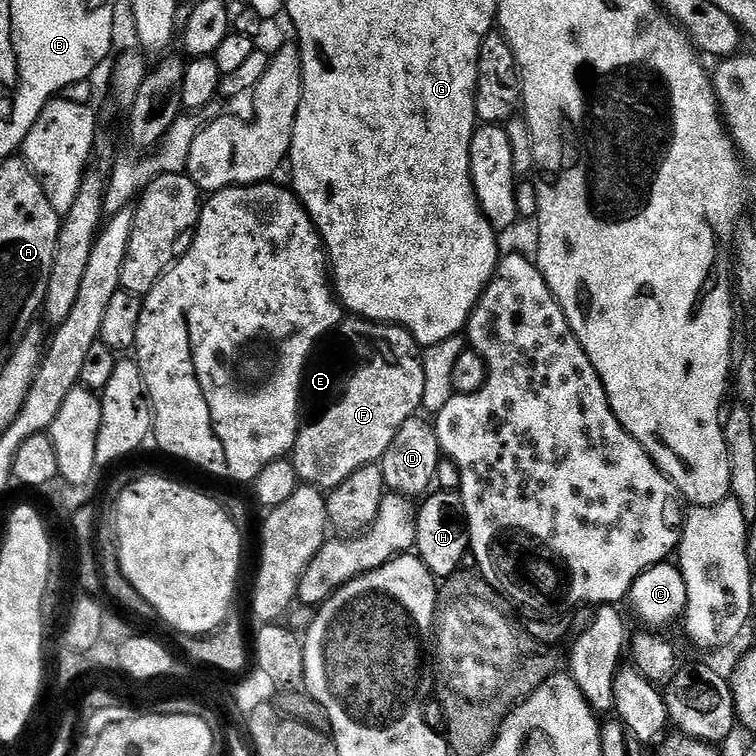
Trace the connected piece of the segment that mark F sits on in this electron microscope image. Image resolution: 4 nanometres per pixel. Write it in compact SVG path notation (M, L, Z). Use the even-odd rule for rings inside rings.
M363 318L355 323L359 344L370 362L368 371L357 375L347 395L303 429L290 453L299 479L321 490L337 488L355 472L381 461L399 428L417 415L424 403L424 357L411 332L395 324L377 324Z

